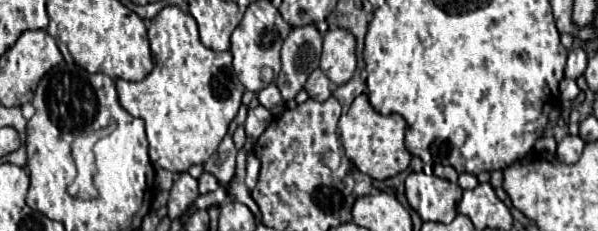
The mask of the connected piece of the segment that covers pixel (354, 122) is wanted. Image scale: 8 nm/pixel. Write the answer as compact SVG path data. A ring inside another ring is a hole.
M359 95L349 111L339 119L339 139L343 143L343 149L345 149L345 155L355 163L355 167L377 179L377 181L385 181L393 175L399 175L401 171L405 171L409 167L409 161L411 161L411 155L409 151L405 149L405 143L403 143L403 135L405 135L405 119L397 113L391 113L391 115L381 115L377 113L367 95Z

